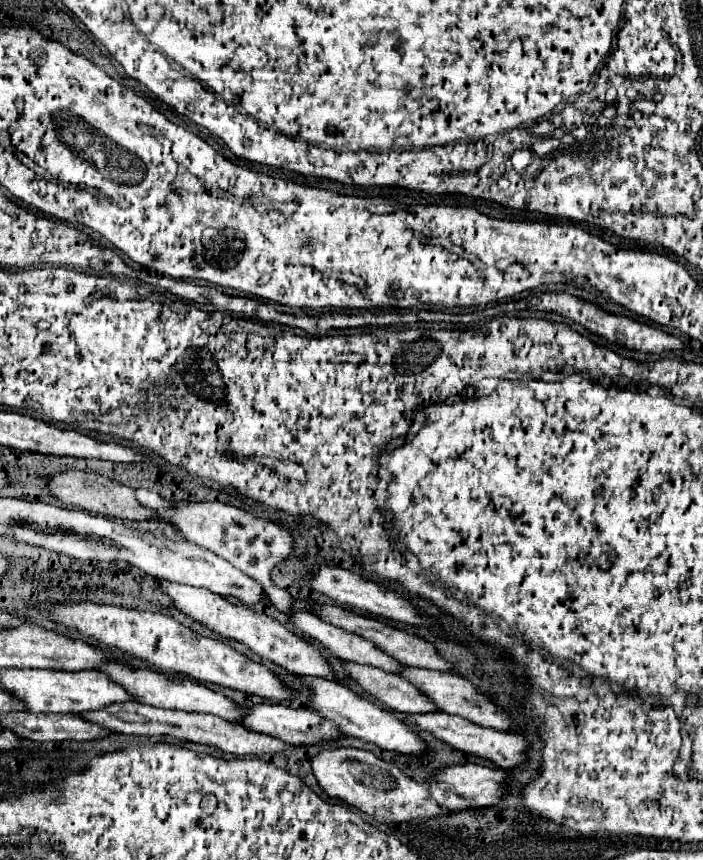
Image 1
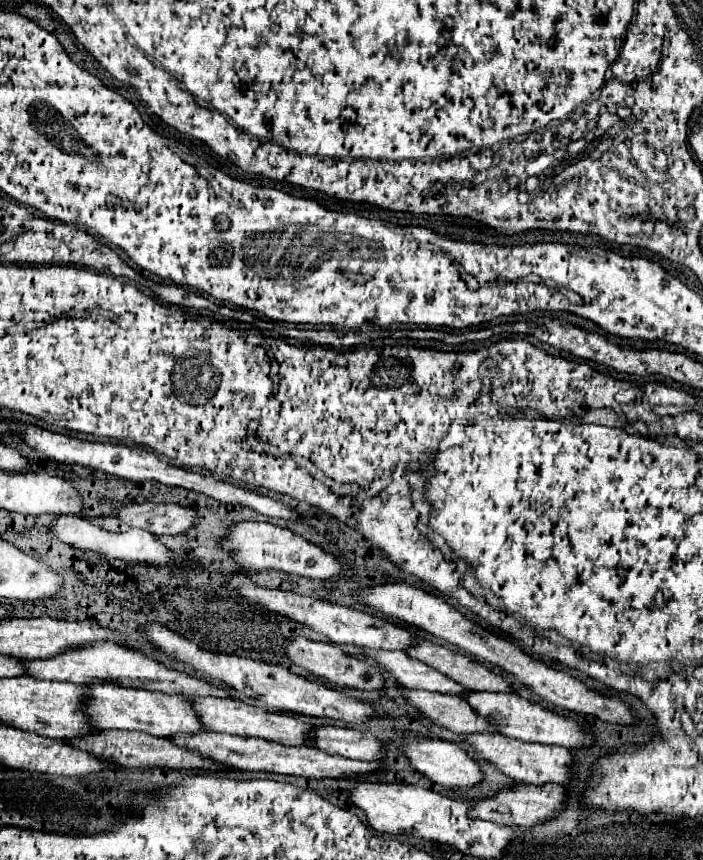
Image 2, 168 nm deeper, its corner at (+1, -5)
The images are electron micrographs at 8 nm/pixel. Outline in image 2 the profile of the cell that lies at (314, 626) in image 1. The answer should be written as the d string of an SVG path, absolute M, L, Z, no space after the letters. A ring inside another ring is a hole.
M361 648L361 650L365 654L365 658L383 666L389 674L393 674L397 678L399 684L403 684L407 688L437 690L437 692L453 694L453 696L467 692L467 688L463 688L461 684L457 684L451 678L439 674L437 670L425 666L423 662L409 658L401 650L393 650L393 652L391 650L367 650L367 648Z

